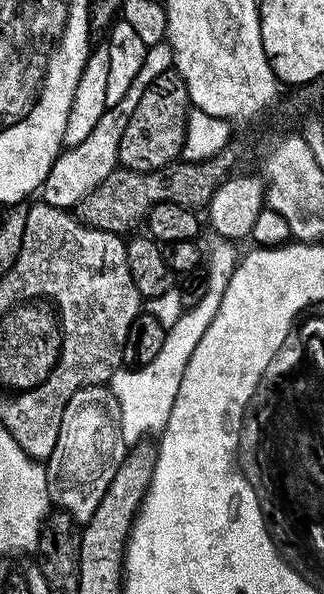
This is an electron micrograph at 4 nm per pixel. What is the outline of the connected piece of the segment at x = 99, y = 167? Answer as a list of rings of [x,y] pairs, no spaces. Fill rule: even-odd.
[[[168,43],[150,44],[146,47],[143,66],[139,74],[135,74],[131,86],[127,89],[127,94],[123,94],[119,102],[110,104],[105,109],[103,118],[95,122],[95,130],[91,130],[91,134],[87,134],[83,142],[79,142],[74,148],[65,148],[51,166],[44,184],[39,189],[40,199],[44,203],[66,210],[76,209],[77,203],[87,198],[87,194],[91,194],[95,186],[99,186],[113,173],[119,164],[117,159],[119,142],[123,136],[123,130],[127,127],[128,119],[135,111],[135,106],[138,105],[143,92],[155,82],[155,78],[159,78],[159,74],[172,68],[173,51],[169,49]]]

